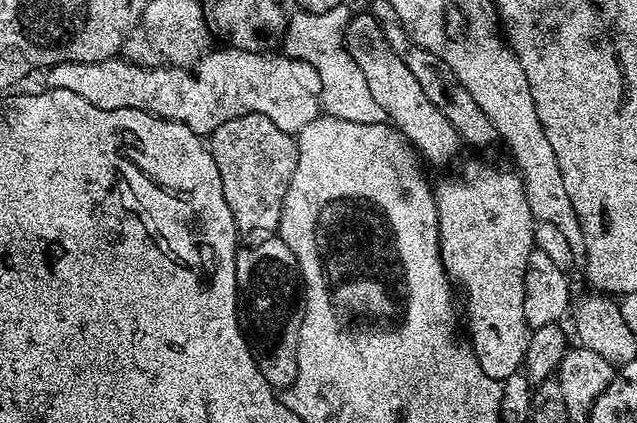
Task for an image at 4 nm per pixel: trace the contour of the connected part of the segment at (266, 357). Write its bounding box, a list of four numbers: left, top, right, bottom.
[235,235,305,391]

